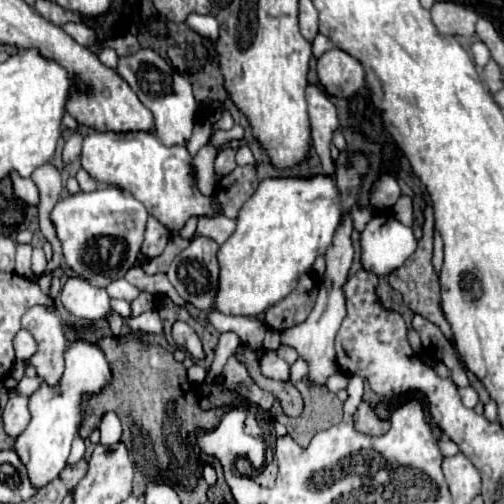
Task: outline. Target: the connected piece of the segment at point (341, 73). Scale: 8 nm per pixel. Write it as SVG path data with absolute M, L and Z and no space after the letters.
M332 48L318 58L316 66L320 84L332 96L350 98L366 82L364 66L340 48Z

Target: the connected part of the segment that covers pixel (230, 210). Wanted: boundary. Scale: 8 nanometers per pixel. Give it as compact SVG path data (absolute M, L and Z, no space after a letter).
M238 166L226 178L222 178L216 188L216 196L224 208L224 214L228 218L236 218L242 204L254 194L256 186L258 178L254 166Z

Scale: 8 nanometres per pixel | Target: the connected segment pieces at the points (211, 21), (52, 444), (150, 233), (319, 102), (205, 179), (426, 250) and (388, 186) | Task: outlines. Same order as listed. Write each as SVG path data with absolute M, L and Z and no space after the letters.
M190 14L186 18L186 24L200 32L202 36L206 38L212 38L212 40L218 40L218 30L220 30L220 22L214 18L214 16L200 16L200 14Z
M72 342L66 348L66 370L60 380L60 388L52 390L48 384L44 384L38 392L30 396L30 414L32 420L26 426L26 430L16 436L14 440L14 452L22 460L22 464L28 470L30 484L40 490L46 484L50 484L66 466L70 456L70 444L74 436L78 434L80 418L84 416L82 410L82 396L100 392L106 384L110 384L110 366L98 346L92 346L90 342Z
M150 216L146 226L146 238L142 244L142 254L146 254L146 258L156 258L158 254L162 254L168 240L170 232L166 232L166 228L162 228L162 224L158 224L158 220Z
M308 84L306 100L308 100L308 116L310 116L310 126L312 126L314 150L320 156L324 172L334 172L330 142L332 142L332 132L338 128L336 106L330 102L326 92L318 88L316 84Z
M208 142L194 156L194 172L198 178L198 188L202 188L202 192L206 192L206 196L214 194L214 158L216 158L216 154L218 154L218 148Z
M428 206L428 208L424 210L424 214L426 214L424 236L422 236L422 240L418 242L416 252L414 252L398 270L394 270L394 272L388 274L388 282L390 282L390 286L392 286L394 290L398 290L398 292L404 296L404 302L408 304L408 308L410 308L412 312L416 312L416 314L424 316L426 320L434 322L434 324L446 334L446 338L452 340L450 326L448 326L448 322L446 322L446 318L444 318L444 314L442 314L442 308L440 308L440 284L438 284L438 276L436 276L436 272L434 272L434 268L432 268L432 262L430 262L430 258L432 258L432 236L434 236L434 216L432 216L432 208Z
M382 176L372 188L370 204L374 208L392 208L398 198L400 198L400 186L398 186L396 178L394 176Z

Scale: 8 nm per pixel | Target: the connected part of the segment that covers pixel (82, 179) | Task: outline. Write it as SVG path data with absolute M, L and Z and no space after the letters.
M80 168L80 170L78 170L76 180L78 180L78 184L80 184L80 188L82 188L84 192L92 192L92 190L96 190L96 188L100 186L98 182L94 182L94 180L88 176L88 172L86 172L84 168Z

